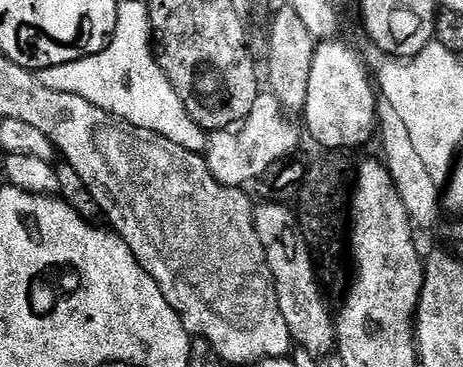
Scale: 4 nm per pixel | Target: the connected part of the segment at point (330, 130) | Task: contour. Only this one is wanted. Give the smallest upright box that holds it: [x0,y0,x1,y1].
[301,42,377,150]

